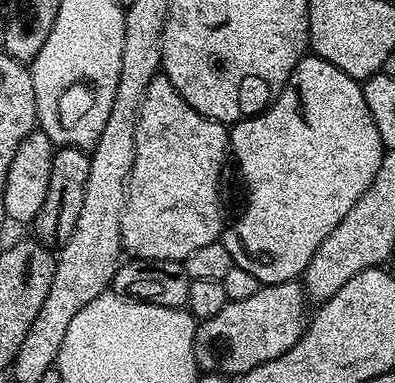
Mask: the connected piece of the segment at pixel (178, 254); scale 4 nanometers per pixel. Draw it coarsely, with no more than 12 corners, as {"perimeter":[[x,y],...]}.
{"perimeter":[[155,74],[119,228],[180,261],[222,236],[224,122]]}

